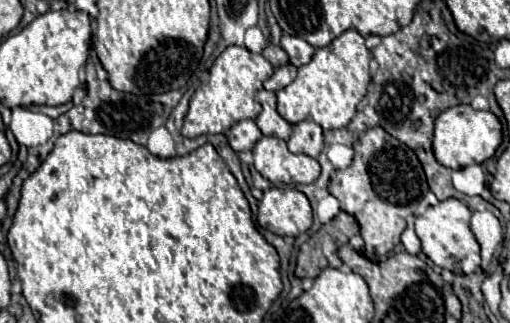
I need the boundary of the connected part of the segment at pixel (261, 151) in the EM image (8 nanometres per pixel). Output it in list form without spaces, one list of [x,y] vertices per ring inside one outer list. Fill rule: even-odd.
[[[263,136],[255,146],[253,146],[253,158],[255,158],[255,168],[257,172],[271,180],[273,184],[311,184],[317,180],[321,166],[315,158],[307,154],[293,154],[287,150],[287,144],[275,136]]]

